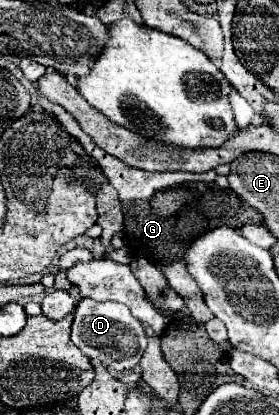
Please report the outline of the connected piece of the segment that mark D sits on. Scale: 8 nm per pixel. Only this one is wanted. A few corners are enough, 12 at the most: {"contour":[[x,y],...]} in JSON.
{"contour":[[81,298],[71,342],[107,370],[133,370],[143,324],[119,302]]}

